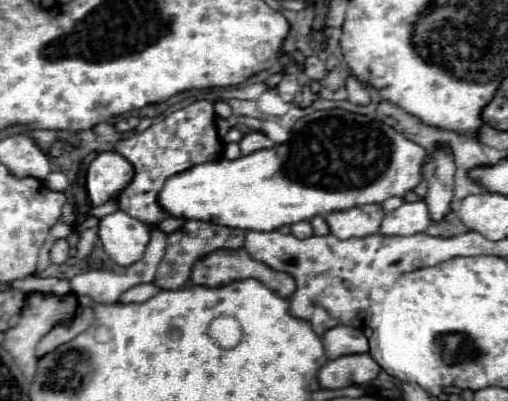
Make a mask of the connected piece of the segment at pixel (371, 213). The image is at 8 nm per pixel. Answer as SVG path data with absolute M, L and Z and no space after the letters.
M365 205L365 207L353 207L349 211L329 213L325 221L337 239L351 239L377 233L383 217L385 213L381 205Z

